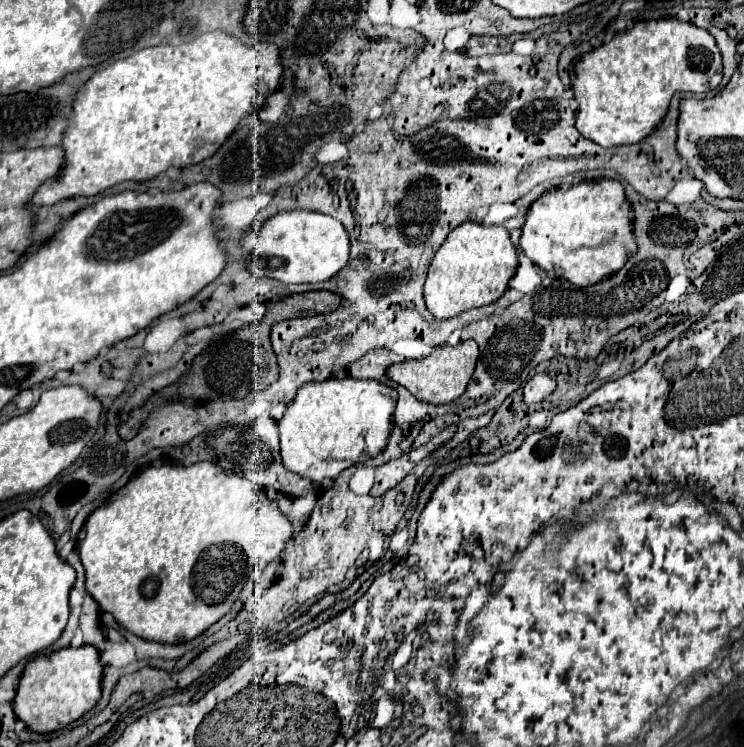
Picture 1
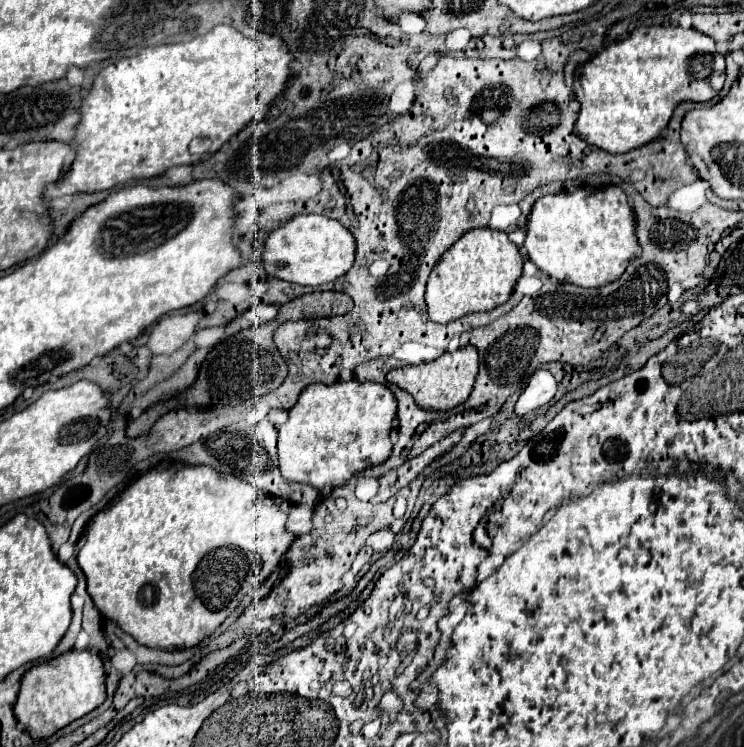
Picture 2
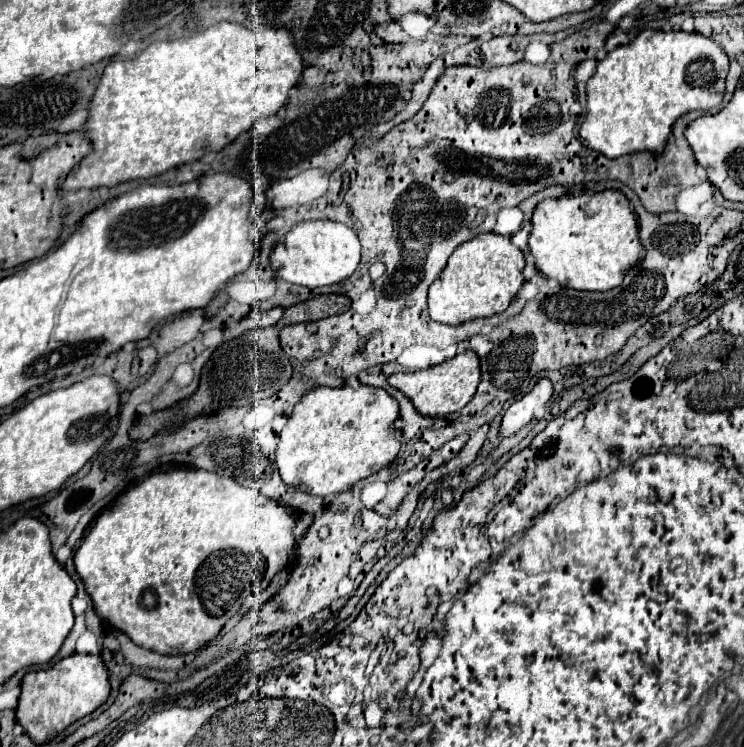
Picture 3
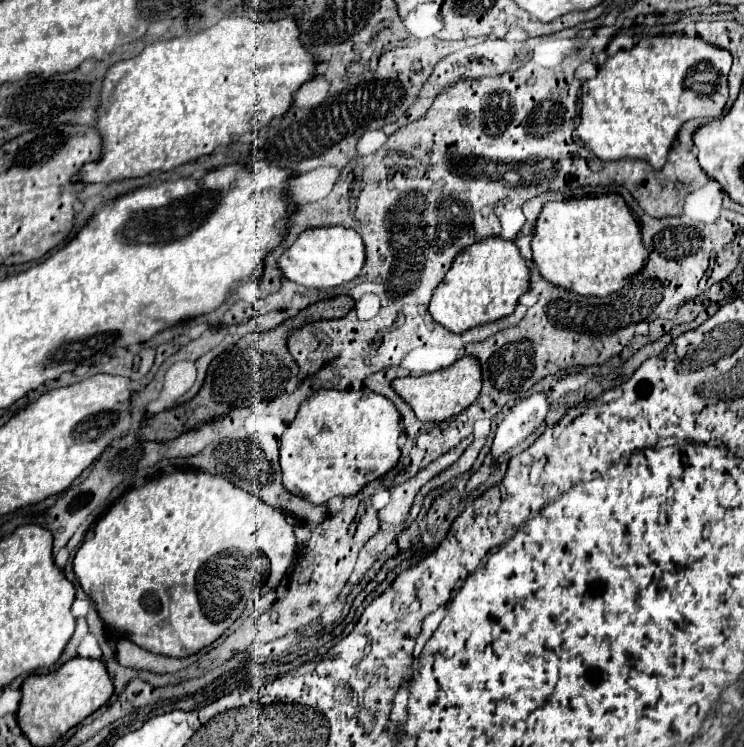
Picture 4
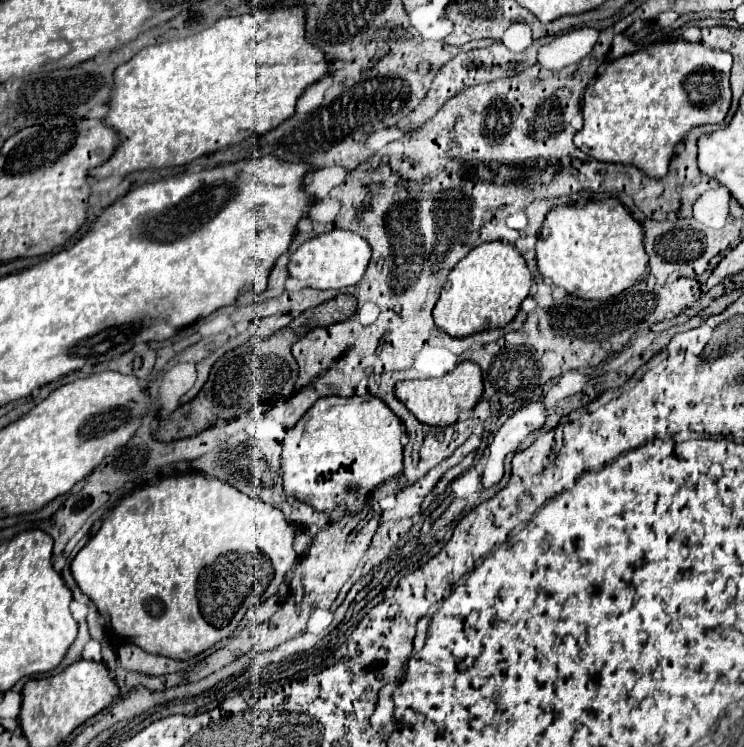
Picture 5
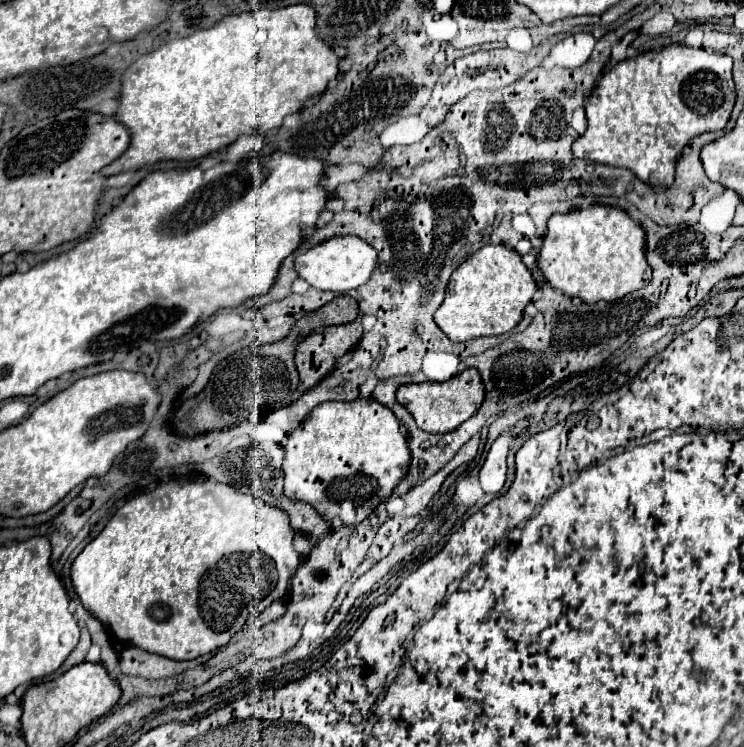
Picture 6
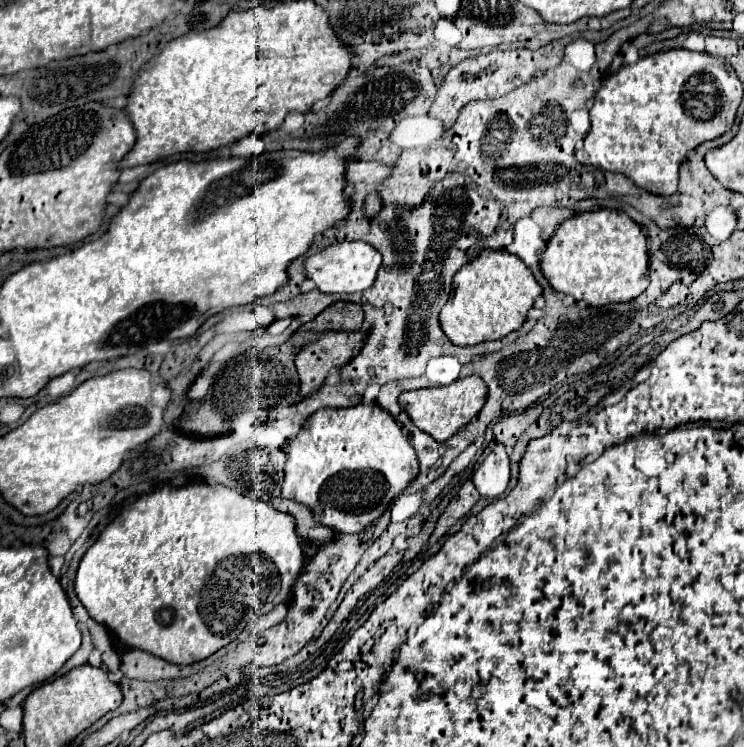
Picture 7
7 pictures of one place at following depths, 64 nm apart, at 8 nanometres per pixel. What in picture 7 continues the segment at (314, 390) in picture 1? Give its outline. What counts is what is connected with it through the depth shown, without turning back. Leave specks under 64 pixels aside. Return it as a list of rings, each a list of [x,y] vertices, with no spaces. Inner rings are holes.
[[[376,402],[356,404],[350,408],[320,408],[302,426],[302,430],[290,440],[286,464],[284,464],[284,486],[282,496],[296,500],[312,508],[316,520],[336,532],[356,534],[372,524],[384,510],[390,508],[392,500],[404,492],[404,488],[418,476],[418,460],[408,438],[402,434],[390,412],[384,412]]]

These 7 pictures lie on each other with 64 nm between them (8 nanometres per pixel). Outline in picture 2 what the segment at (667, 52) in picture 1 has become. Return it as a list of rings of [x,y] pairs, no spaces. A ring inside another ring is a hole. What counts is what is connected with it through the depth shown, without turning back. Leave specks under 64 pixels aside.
[[[638,26],[630,32],[628,38],[606,46],[582,66],[574,90],[576,100],[580,102],[576,132],[588,144],[612,154],[640,148],[662,134],[678,102],[712,100],[724,86],[724,70],[724,56],[716,50],[716,44],[710,36],[682,26]]]

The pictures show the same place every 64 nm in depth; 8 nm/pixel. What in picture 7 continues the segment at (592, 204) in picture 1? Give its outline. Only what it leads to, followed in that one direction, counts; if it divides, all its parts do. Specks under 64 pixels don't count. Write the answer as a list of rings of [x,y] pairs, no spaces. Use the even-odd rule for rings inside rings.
[[[592,210],[580,212],[558,224],[540,260],[540,270],[556,292],[584,300],[590,306],[626,302],[650,284],[646,236],[626,212]]]

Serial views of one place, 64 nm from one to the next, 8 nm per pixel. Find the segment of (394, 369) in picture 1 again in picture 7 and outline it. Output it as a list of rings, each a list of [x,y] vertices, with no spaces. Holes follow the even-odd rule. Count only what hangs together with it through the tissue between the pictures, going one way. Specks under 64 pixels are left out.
[[[476,374],[458,378],[446,386],[406,390],[398,396],[398,404],[404,408],[404,412],[408,412],[408,416],[414,420],[414,424],[436,440],[448,440],[454,432],[458,432],[462,426],[466,426],[474,416],[478,416],[484,402],[486,402],[486,384]]]

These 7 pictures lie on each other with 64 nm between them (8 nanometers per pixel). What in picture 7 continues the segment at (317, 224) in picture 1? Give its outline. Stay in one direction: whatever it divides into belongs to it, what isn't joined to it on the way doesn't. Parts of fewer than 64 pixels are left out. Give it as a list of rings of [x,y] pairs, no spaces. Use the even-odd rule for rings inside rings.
[[[342,240],[326,246],[314,256],[304,258],[304,270],[308,280],[312,280],[316,288],[326,294],[352,294],[370,288],[380,264],[382,264],[380,252],[360,240]]]

